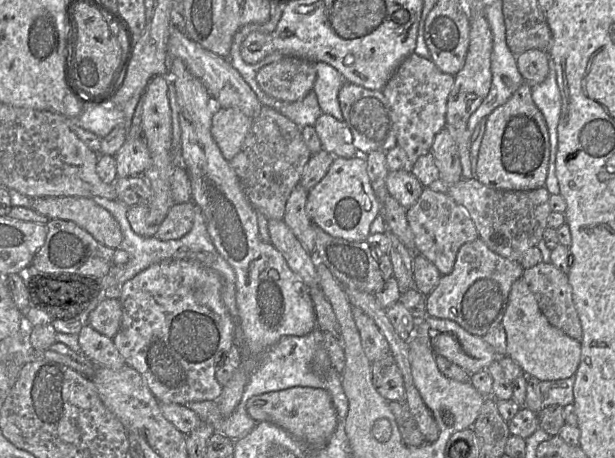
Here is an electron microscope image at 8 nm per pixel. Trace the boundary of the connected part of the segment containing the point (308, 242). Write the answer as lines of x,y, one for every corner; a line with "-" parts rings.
299,183
293,188
286,201
283,221
292,230
303,248
308,253
313,253
315,249
315,232
313,223
305,211
309,191

